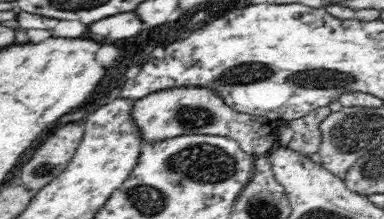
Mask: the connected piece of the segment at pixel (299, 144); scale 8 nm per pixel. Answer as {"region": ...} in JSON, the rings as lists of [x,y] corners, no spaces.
{"region":[[[328,106],[318,107],[318,109],[314,109],[314,111],[310,111],[308,115],[300,117],[300,119],[286,121],[290,129],[294,131],[288,147],[293,151],[309,157],[317,153],[322,142],[320,126],[318,125],[320,125],[330,113],[332,113],[332,111]]]}

